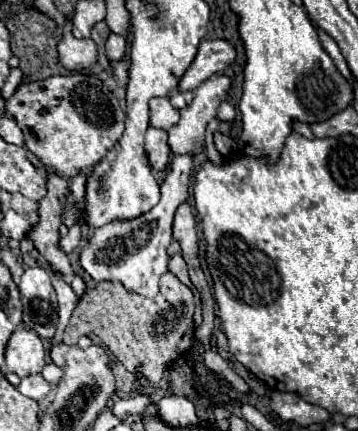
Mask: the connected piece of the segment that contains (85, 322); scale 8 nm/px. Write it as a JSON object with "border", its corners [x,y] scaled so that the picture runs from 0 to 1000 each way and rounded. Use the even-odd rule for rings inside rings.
{"border":[[[478,631],[450,640],[450,673],[433,691],[377,687],[327,654],[282,654],[226,687],[176,770],[176,794],[204,803],[226,780],[260,780],[299,803],[360,863],[399,868],[422,891],[439,891],[466,863],[472,840],[483,845],[539,803],[539,719],[539,677]]]}

